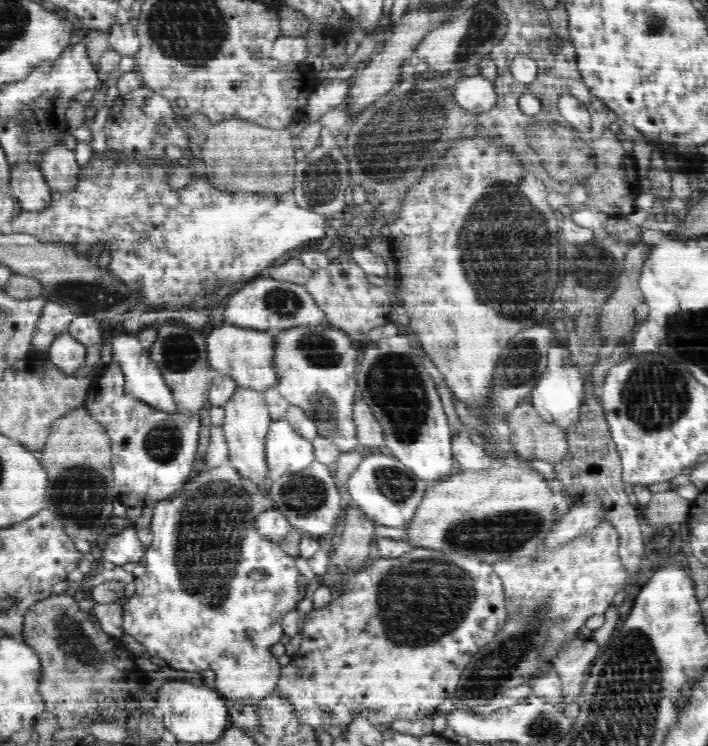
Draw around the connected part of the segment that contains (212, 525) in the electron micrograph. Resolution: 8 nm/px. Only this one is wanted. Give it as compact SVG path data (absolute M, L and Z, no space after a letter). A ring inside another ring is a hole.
M218 466L218 468L205 469L199 472L191 482L187 482L179 491L180 496L162 500L153 507L153 517L151 518L150 534L152 534L152 541L145 549L143 562L145 565L145 574L141 577L136 577L135 592L130 598L123 601L122 606L122 627L126 634L134 636L134 638L144 645L146 648L146 660L154 660L154 662L164 662L174 670L186 670L186 674L202 674L204 670L214 670L216 690L223 695L229 703L234 701L241 701L250 705L258 703L261 698L264 698L270 693L274 693L279 682L282 666L272 653L270 648L274 644L280 642L280 638L284 636L284 629L281 625L283 616L290 611L296 610L298 604L298 596L300 596L299 580L302 579L299 571L296 568L296 557L288 555L279 543L274 540L267 540L258 534L256 527L253 525L256 516L262 511L270 510L272 508L272 500L268 494L247 478L238 474L234 468L228 466ZM255 569L264 569L268 574L265 580L254 581L250 574Z

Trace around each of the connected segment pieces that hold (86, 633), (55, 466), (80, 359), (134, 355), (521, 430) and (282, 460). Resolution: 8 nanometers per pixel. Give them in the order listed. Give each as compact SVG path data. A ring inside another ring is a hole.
M52 594L33 606L25 615L22 640L40 657L45 711L56 715L62 729L75 728L82 720L124 726L130 712L140 708L146 672L134 668L134 654L108 636L97 617L83 611L72 596Z
M85 407L71 410L54 422L50 436L46 440L44 452L39 456L42 466L46 466L50 474L50 486L47 486L45 499L46 509L50 509L56 518L62 522L63 529L71 539L96 540L102 528L112 518L113 502L116 500L114 484L112 484L112 446L106 430L90 416Z
M64 332L54 339L44 356L63 373L73 375L84 364L86 346Z
M136 334L114 336L110 345L113 352L112 360L116 361L125 373L125 390L130 396L142 399L142 401L158 410L172 414L180 412L170 387L165 383L155 362L147 356L147 351L141 345Z
M520 402L508 416L510 443L516 454L526 460L560 463L568 454L567 430L546 423L528 402Z
M285 418L271 423L266 442L266 459L272 478L302 472L315 458L311 442L302 438Z

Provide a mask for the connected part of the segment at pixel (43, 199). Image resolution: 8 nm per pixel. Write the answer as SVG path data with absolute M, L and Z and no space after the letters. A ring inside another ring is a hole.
M18 162L10 168L10 190L23 210L40 212L52 202L51 186L40 167L29 162Z

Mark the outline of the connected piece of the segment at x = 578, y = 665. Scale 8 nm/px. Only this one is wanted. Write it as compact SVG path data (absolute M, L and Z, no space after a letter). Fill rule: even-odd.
M573 638L560 653L548 663L548 667L553 668L554 671L560 674L560 678L562 678L562 694L564 698L560 699L560 705L562 705L562 702L566 702L566 704L574 702L578 696L582 695L582 684L584 684L586 670L588 670L588 666L592 666L596 660L599 647L600 646L596 646L596 643L591 639Z

